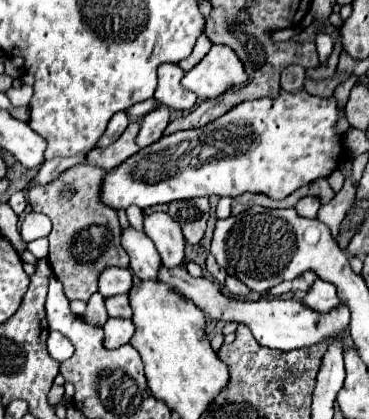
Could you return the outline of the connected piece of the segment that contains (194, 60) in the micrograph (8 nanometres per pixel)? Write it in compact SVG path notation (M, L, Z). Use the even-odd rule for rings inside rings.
M203 33L199 39L197 39L197 45L195 45L195 49L193 49L193 53L185 59L185 61L179 61L179 67L183 69L183 71L189 71L189 69L193 69L207 53L209 53L209 49L213 47L213 43L211 43L211 39Z

